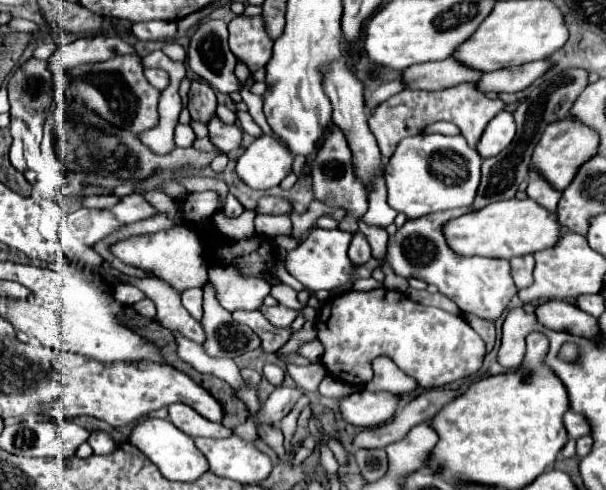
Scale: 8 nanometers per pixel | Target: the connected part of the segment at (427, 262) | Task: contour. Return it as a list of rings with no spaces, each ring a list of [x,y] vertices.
[[[472,206],[458,208],[458,210],[446,210],[446,212],[434,212],[422,220],[408,220],[394,236],[388,238],[386,248],[386,264],[392,266],[392,270],[398,276],[404,276],[406,280],[418,278],[426,284],[438,286],[438,290],[454,300],[462,312],[472,312],[480,318],[496,320],[512,296],[518,292],[512,274],[510,274],[510,262],[504,258],[480,258],[480,256],[460,256],[454,250],[448,248],[446,238],[442,234],[442,226],[462,214],[474,212]]]

